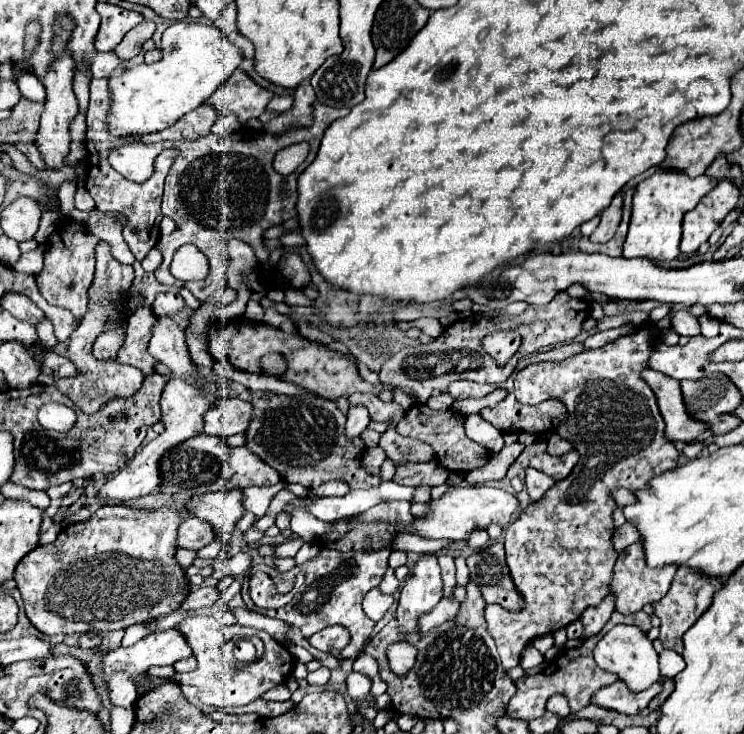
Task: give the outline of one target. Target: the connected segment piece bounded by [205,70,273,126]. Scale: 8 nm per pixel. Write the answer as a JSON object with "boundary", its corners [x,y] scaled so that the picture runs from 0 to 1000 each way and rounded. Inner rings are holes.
{"boundary":[[[316,95],[292,125],[276,142],[284,142],[292,147],[294,158],[316,155],[321,169],[332,169],[337,161],[345,161],[356,153],[359,139],[367,134],[367,128],[351,117],[345,117],[329,98]]]}

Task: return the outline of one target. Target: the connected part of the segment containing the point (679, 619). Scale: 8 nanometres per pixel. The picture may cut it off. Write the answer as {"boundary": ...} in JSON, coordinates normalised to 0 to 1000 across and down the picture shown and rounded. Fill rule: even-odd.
{"boundary":[[[913,774],[905,796],[894,815],[888,815],[883,823],[878,823],[878,831],[883,842],[888,845],[888,864],[886,872],[894,883],[907,886],[910,891],[918,888],[918,864],[937,847],[937,842],[956,826],[958,809],[972,801],[972,790],[948,790],[945,785],[937,785],[926,779],[926,774]]]}

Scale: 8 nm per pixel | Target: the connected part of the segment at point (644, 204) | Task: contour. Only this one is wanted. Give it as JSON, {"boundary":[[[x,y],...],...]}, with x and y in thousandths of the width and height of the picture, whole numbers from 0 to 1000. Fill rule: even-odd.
{"boundary":[[[883,232],[870,245],[859,248],[851,264],[851,289],[845,316],[837,332],[840,351],[870,351],[878,360],[902,357],[913,346],[913,327],[915,327],[915,302],[921,289],[931,286],[940,272],[958,259],[964,251],[958,245],[948,245],[948,237],[926,245],[926,240],[915,240],[915,234],[888,234]]]}

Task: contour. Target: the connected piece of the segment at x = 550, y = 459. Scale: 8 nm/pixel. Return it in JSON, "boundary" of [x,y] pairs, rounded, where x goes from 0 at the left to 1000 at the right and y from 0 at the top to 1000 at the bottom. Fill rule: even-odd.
{"boundary":[[[773,613],[757,619],[757,621],[738,621],[738,619],[724,619],[724,621],[716,621],[714,624],[714,635],[743,649],[746,654],[757,654],[765,649],[765,643],[770,640],[770,635],[776,632],[778,627],[778,619]]]}

